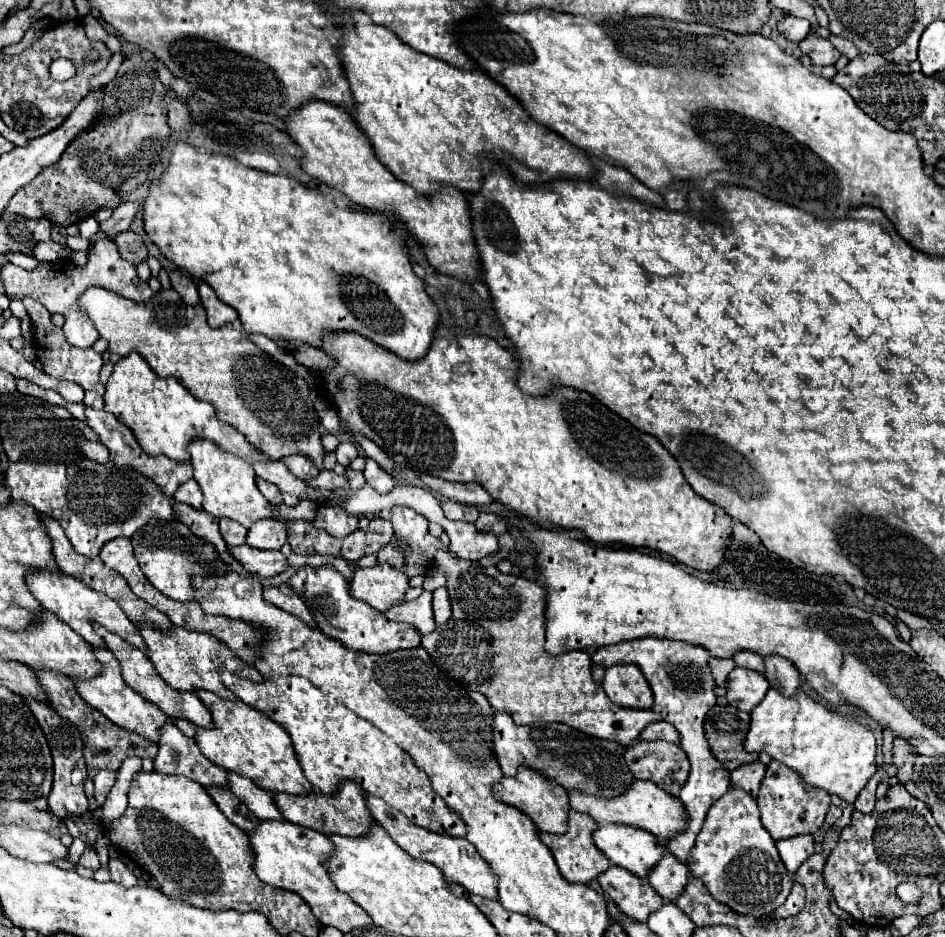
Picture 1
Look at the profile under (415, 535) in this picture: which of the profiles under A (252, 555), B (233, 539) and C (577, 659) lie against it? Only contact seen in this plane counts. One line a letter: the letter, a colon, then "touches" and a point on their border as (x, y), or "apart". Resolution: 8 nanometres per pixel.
A: apart
B: apart
C: touches (433, 559)

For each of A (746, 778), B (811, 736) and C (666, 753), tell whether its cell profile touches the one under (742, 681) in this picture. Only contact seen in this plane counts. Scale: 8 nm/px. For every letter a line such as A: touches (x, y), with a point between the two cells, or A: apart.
A: apart
B: touches (761, 700)
C: apart

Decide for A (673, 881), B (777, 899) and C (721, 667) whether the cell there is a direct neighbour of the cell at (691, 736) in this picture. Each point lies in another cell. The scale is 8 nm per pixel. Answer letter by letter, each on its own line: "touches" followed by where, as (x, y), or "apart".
A: touches (675, 857)
B: touches (703, 824)
C: touches (711, 671)

